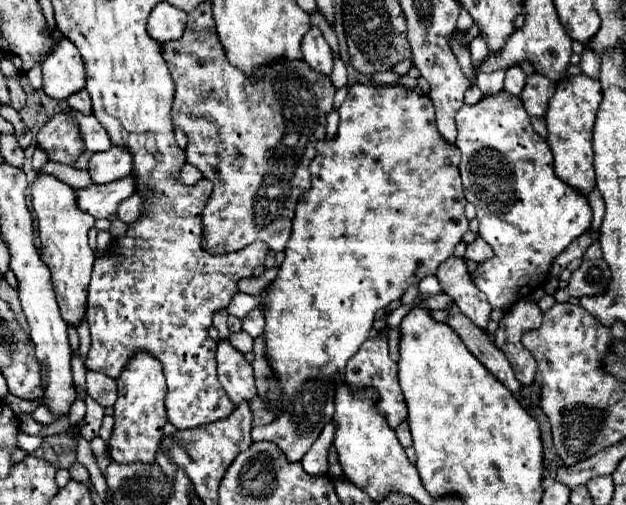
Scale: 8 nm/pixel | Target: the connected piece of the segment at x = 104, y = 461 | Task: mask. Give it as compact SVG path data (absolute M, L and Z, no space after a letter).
M99 437L94 438L89 442L92 453L97 459L97 465L104 475L107 466L110 464L107 444Z

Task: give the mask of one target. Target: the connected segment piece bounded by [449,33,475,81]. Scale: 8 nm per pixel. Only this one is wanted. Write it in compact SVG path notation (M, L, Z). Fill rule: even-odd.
M453 33L449 37L449 44L459 62L459 65L461 65L461 69L466 75L466 77L473 81L473 78L475 78L475 71L472 66L471 62L471 56L469 53L469 50L466 46L462 45L455 37L455 33Z

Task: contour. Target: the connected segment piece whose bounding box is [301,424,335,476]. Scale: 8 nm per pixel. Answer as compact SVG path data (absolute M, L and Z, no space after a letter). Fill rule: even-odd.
M325 426L321 436L317 438L317 444L311 446L311 450L305 454L301 460L303 470L311 476L325 476L327 474L327 456L329 448L333 446L333 436L335 436L335 426Z

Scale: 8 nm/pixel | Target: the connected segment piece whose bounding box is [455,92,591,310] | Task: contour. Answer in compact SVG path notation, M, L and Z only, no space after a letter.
M499 92L499 94L491 94L491 96L485 96L481 102L473 104L473 106L463 106L457 116L457 130L459 130L459 136L457 136L457 148L461 150L461 164L459 164L459 172L461 172L461 178L463 178L463 186L465 186L465 198L467 202L475 204L477 208L477 220L479 220L479 236L493 248L493 258L481 262L477 266L475 272L471 272L471 278L475 282L475 286L487 294L489 298L489 304L493 308L499 308L499 310L507 310L513 302L517 302L517 298L523 298L523 288L531 286L539 286L547 274L549 274L549 268L553 264L553 260L557 258L557 254L561 254L575 238L579 238L583 232L589 230L591 226L591 206L587 202L585 196L579 196L579 192L575 192L573 188L569 188L569 184L565 184L563 180L557 180L555 172L553 172L553 156L549 152L549 144L533 130L531 126L531 118L529 114L525 112L523 104L521 104L521 98L519 96L509 96L507 92Z

